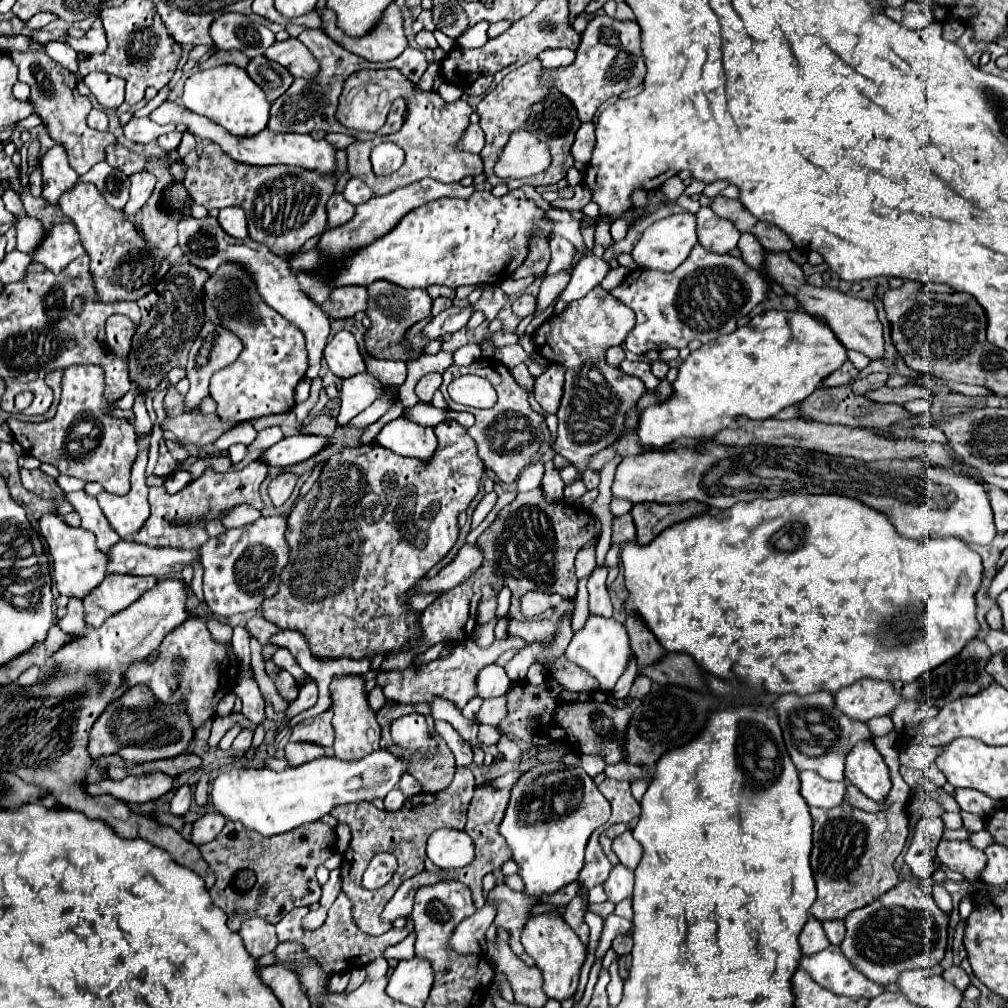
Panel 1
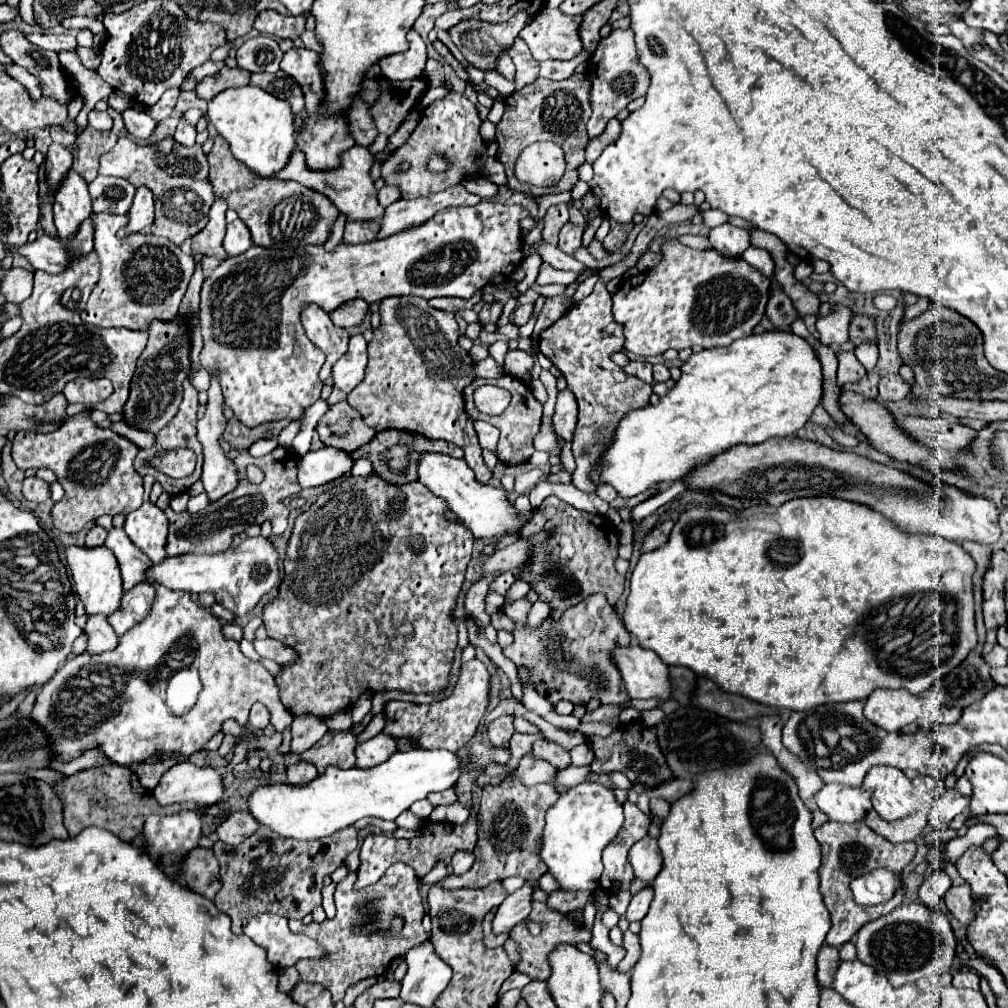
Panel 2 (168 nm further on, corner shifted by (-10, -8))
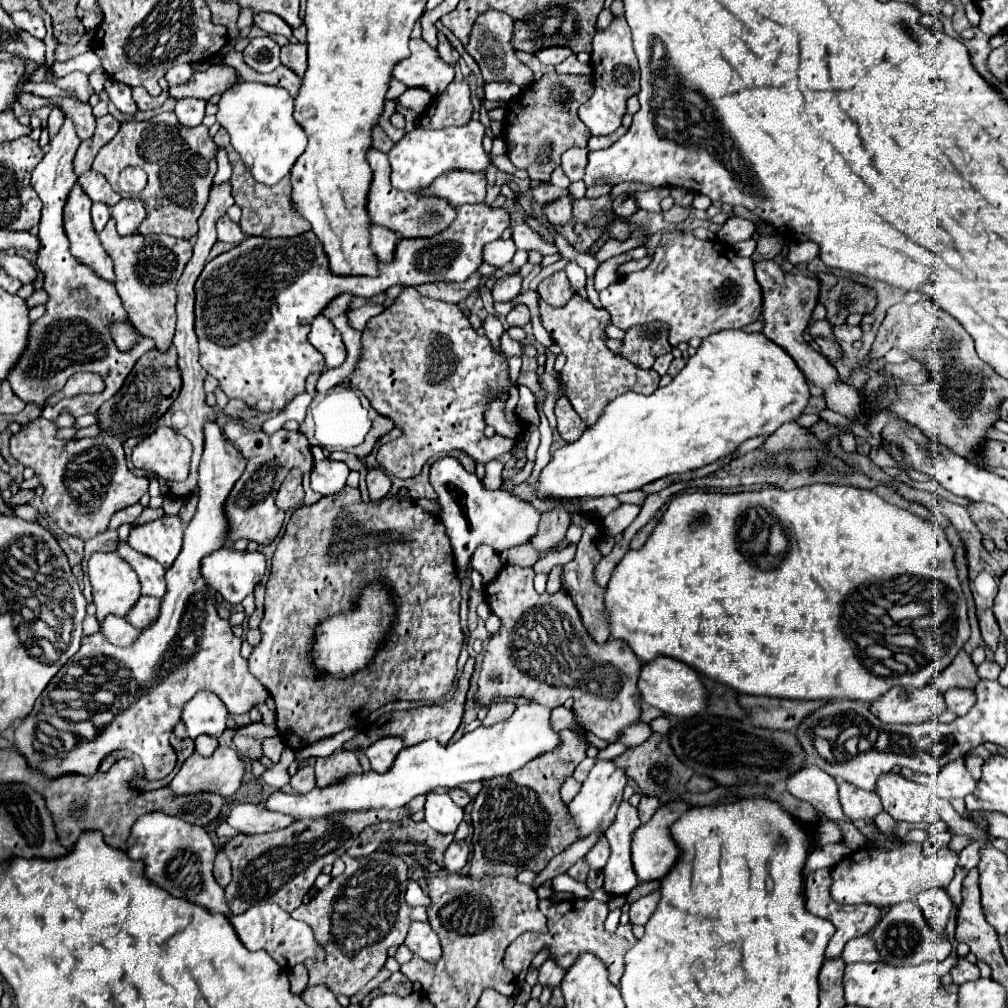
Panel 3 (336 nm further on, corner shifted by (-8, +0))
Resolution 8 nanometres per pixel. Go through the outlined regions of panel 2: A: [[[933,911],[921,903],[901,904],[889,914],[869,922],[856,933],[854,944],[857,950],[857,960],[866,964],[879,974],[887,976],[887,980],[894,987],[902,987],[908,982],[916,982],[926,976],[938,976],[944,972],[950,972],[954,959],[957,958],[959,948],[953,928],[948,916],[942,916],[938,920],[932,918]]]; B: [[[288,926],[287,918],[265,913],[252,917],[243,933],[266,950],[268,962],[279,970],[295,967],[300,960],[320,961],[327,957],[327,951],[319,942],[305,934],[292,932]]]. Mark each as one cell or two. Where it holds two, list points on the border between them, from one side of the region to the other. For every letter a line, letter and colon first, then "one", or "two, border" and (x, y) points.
A: one
B: one

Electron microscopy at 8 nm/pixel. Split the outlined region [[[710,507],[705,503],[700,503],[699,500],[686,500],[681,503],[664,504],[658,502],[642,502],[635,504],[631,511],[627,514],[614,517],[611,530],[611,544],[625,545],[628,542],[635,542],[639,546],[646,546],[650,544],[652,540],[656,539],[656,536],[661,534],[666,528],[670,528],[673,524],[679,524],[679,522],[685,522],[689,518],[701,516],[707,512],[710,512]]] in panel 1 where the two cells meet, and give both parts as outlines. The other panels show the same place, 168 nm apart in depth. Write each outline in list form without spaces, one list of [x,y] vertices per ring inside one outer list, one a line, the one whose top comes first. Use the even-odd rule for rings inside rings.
[[[686,500],[671,504],[642,502],[635,504],[629,514],[636,526],[637,544],[646,546],[673,524],[701,516],[710,510],[707,504],[700,503],[699,500]]]
[[[627,513],[617,518],[614,517],[611,530],[611,544],[625,545],[628,542],[637,541],[634,519]]]

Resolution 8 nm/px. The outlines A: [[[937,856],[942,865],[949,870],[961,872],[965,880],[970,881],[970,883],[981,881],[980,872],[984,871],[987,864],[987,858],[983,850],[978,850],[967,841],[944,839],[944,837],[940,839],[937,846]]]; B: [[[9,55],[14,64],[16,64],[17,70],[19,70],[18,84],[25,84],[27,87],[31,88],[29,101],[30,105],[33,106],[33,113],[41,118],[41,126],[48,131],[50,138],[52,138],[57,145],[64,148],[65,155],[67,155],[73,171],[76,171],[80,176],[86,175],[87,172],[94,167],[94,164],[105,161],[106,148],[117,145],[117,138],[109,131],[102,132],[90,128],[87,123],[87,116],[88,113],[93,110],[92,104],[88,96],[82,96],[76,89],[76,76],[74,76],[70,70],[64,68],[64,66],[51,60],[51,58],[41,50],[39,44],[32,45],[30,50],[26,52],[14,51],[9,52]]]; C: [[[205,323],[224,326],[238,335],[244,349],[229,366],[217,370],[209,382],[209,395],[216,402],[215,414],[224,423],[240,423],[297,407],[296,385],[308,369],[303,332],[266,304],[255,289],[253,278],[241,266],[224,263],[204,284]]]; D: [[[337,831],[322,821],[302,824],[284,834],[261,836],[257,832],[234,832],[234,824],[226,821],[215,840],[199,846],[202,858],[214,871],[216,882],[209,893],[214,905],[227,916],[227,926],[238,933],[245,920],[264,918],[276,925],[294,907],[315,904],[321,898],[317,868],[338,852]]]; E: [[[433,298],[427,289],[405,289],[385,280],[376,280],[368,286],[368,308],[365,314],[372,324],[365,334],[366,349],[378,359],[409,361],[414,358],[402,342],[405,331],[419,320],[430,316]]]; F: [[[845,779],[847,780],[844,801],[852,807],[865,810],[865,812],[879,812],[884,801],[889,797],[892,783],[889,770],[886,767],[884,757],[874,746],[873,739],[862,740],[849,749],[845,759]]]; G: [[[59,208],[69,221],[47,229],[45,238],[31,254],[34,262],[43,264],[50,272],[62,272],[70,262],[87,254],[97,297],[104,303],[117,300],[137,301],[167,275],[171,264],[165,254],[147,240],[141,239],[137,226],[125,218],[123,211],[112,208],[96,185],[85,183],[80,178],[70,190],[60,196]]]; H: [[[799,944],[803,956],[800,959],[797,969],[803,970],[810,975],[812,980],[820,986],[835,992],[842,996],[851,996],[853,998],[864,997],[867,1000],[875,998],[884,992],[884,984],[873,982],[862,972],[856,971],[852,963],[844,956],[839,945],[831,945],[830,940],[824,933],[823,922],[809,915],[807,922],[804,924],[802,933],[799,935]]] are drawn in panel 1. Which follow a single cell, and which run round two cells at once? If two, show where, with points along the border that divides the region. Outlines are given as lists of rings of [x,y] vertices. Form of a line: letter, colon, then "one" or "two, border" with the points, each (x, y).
A: one
B: one
C: one
D: one
E: one
F: two, border (848, 782), (853, 783), (869, 798), (882, 804)
G: two, border (69, 220), (76, 226), (80, 243), (87, 253)
H: two, border (830, 945), (813, 954), (803, 955)

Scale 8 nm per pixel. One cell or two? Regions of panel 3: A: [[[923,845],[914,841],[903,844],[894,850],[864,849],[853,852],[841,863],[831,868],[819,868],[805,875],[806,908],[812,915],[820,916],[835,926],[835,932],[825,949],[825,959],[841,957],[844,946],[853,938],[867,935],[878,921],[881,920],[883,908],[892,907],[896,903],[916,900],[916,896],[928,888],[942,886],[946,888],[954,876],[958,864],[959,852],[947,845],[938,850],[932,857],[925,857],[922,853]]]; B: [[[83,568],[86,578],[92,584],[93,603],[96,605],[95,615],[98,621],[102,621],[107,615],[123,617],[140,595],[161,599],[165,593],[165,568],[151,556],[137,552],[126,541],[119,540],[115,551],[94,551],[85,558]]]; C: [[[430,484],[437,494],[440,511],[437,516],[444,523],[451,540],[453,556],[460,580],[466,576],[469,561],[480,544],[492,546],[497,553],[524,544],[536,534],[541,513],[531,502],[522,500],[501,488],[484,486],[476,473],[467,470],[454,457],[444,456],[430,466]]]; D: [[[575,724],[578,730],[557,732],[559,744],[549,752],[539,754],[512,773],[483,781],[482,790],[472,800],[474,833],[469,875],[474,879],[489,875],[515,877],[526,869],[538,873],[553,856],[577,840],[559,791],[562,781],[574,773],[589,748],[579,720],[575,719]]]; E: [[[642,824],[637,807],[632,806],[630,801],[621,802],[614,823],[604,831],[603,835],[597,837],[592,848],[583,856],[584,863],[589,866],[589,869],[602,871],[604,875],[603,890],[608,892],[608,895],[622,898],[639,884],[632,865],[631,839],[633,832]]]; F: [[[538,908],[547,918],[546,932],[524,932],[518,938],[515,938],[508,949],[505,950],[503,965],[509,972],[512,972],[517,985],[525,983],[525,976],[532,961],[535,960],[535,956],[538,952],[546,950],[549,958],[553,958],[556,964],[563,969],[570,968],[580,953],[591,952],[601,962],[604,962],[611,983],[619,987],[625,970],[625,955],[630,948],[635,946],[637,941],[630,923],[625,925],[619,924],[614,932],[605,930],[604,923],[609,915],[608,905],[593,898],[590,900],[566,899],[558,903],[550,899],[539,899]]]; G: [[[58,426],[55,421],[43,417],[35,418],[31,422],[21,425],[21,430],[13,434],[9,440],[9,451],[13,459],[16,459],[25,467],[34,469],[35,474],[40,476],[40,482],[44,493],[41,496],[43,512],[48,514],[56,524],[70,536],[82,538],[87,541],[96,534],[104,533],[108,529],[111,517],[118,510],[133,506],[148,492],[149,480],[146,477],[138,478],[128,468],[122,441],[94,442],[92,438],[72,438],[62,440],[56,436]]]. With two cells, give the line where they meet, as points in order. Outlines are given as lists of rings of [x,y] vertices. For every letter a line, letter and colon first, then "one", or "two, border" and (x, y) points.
A: two, border (831, 869), (832, 882), (829, 893), (837, 901), (851, 904), (874, 903), (882, 908)
B: two, border (115, 550), (135, 573), (141, 594)
C: one
D: one
E: two, border (602, 835), (607, 839), (609, 854), (601, 870)
F: one
G: one

